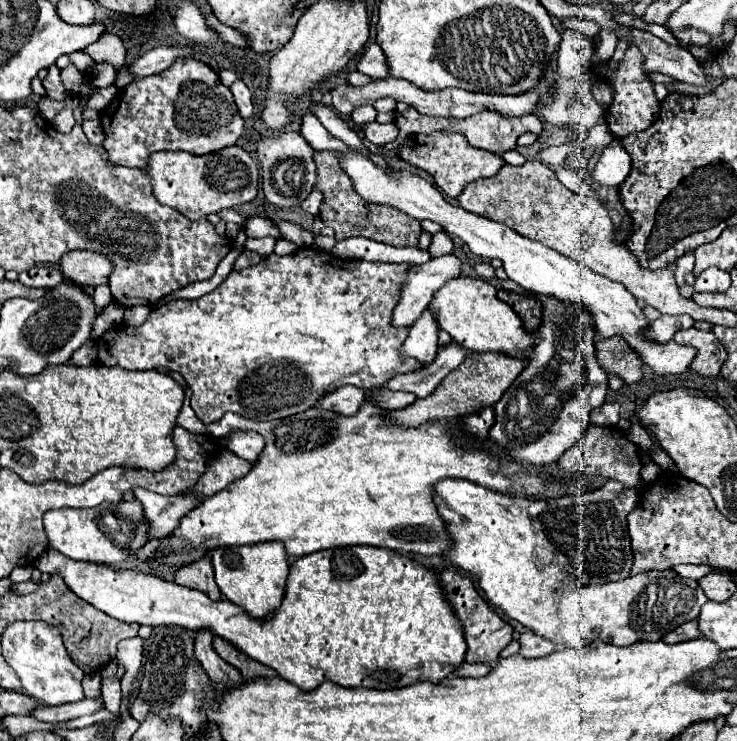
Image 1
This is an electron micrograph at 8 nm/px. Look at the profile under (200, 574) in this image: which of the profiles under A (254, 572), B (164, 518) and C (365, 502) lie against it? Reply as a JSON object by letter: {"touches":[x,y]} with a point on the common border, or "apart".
{"A":{"touches":[213,576]},"B":"apart","C":{"touches":[193,561]}}

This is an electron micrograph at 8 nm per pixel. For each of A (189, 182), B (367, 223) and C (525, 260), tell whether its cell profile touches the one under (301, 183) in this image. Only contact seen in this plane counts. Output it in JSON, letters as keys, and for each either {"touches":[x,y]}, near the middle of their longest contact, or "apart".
{"A":{"touches":[259,173]},"B":{"touches":[315,169]},"C":{"touches":[307,141]}}

